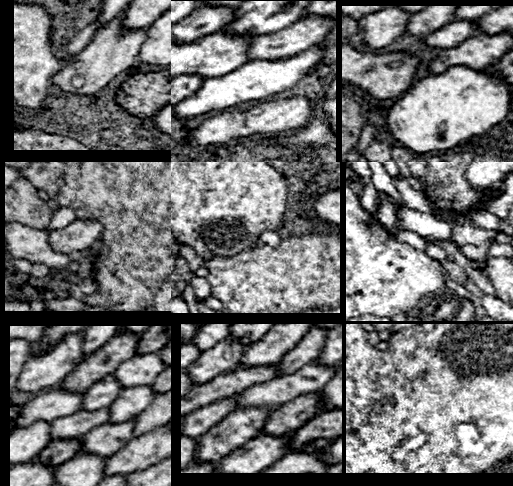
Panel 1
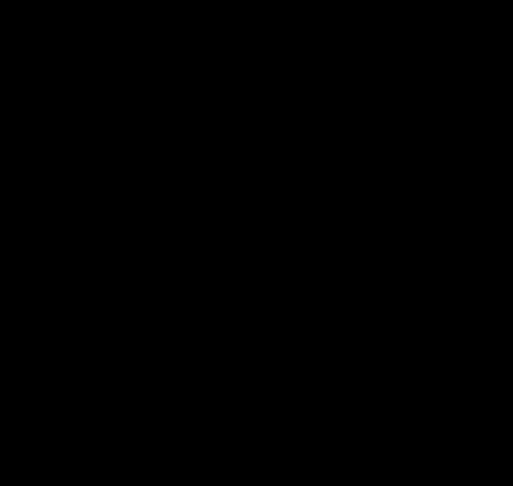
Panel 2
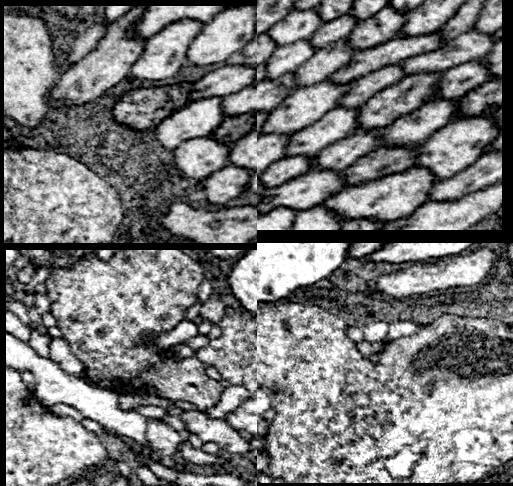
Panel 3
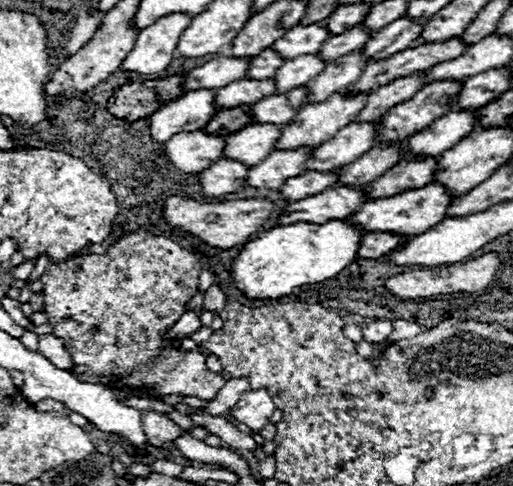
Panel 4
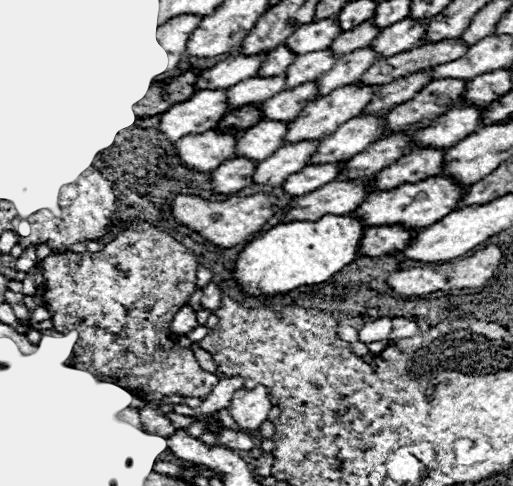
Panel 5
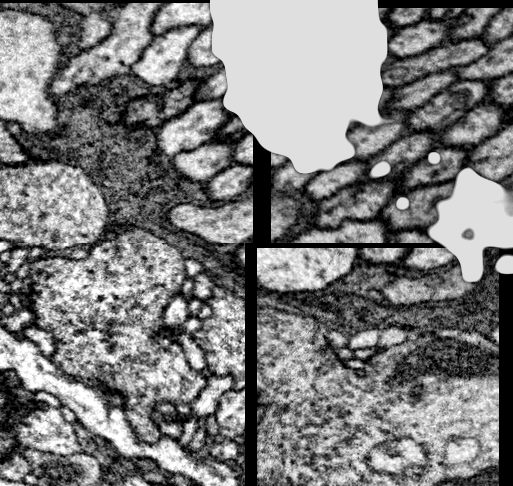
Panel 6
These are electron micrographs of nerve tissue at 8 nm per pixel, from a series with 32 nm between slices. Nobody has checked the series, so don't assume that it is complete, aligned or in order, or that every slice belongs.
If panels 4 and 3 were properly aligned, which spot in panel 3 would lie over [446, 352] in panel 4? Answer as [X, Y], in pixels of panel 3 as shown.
[444, 348]

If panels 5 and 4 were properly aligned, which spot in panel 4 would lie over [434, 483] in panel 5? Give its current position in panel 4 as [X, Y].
[433, 483]

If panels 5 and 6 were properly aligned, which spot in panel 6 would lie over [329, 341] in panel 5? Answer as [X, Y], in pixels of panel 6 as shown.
[320, 348]

